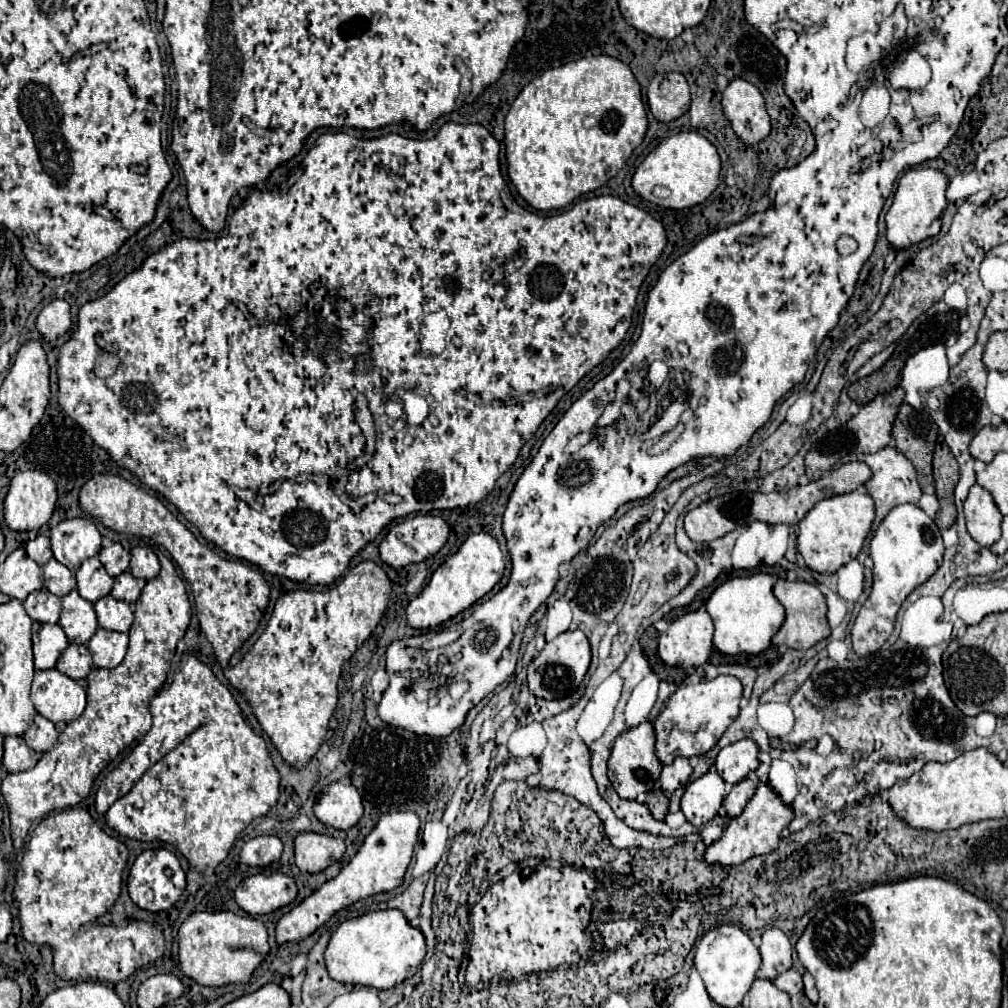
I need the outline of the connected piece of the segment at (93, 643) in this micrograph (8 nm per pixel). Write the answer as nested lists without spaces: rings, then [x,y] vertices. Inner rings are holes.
[[[100,628],[88,642],[88,648],[98,668],[116,668],[128,650],[128,634]]]

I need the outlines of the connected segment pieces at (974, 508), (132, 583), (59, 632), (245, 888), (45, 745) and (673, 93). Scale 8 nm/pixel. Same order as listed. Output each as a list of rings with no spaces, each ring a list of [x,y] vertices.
[[[978,484],[970,488],[970,494],[964,502],[964,518],[968,534],[980,546],[990,548],[1000,538],[1002,514],[996,508],[992,496]]]
[[[122,572],[120,576],[114,578],[114,588],[110,594],[118,600],[128,602],[128,604],[136,602],[140,596],[140,582],[130,572]]]
[[[33,623],[32,650],[36,670],[54,668],[66,646],[68,638],[60,624]]]
[[[276,872],[270,876],[254,874],[242,880],[236,888],[236,904],[250,916],[274,912],[290,904],[298,890],[290,876]]]
[[[38,714],[36,720],[34,720],[34,724],[24,732],[24,740],[26,740],[26,744],[34,752],[42,754],[42,752],[48,752],[56,744],[58,732],[56,732],[56,726],[48,718],[44,718],[44,716]]]
[[[680,72],[656,74],[648,84],[648,106],[656,120],[678,120],[690,108],[690,86]]]

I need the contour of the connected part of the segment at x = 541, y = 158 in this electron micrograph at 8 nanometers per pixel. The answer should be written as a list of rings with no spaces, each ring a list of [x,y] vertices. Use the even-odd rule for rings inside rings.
[[[590,56],[568,62],[534,78],[512,102],[504,122],[508,178],[534,210],[560,210],[582,194],[604,186],[626,164],[648,128],[640,84],[632,70],[612,56]]]

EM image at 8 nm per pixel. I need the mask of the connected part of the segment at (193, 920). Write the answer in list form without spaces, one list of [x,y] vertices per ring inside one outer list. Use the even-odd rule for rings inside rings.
[[[194,912],[180,930],[180,968],[182,974],[196,980],[202,986],[224,986],[248,982],[254,968],[268,956],[268,932],[266,926],[250,916],[234,912]]]

